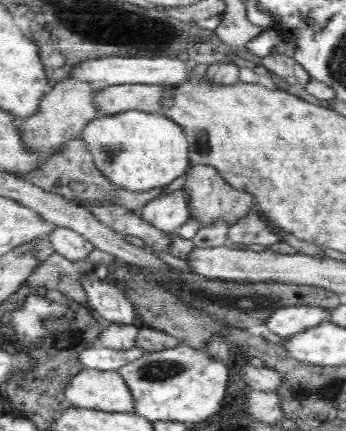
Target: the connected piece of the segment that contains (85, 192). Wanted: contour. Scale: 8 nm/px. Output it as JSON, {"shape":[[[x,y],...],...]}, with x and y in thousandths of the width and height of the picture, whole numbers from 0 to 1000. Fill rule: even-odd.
{"shape":[[[231,323],[194,336],[185,353],[191,355],[179,364],[147,367],[130,381],[113,381],[107,390],[90,390],[92,394],[49,401],[49,406],[110,436],[185,455],[263,487],[292,476],[309,476],[309,480],[332,476],[332,480],[350,480],[390,499],[416,473],[457,457],[460,439],[425,448],[379,448],[327,429],[295,408],[263,357],[251,350],[249,334]]]}

